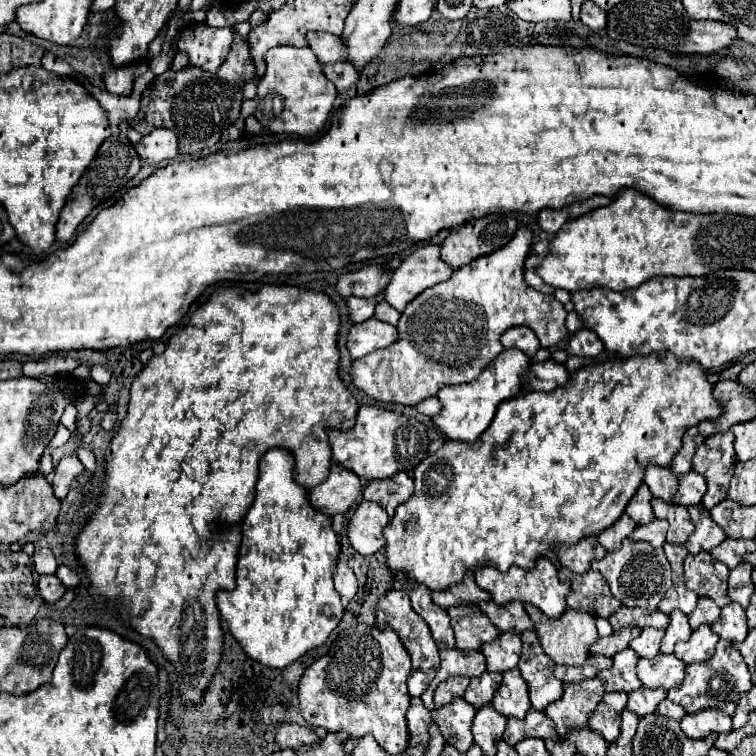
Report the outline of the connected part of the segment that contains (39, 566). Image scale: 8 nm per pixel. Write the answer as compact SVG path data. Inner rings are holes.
M36 547L32 553L32 561L34 561L34 569L38 575L52 575L58 567L54 553L48 547Z

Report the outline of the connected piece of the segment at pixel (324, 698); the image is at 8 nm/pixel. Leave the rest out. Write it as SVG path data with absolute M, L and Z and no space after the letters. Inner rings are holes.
M350 627L340 631L332 641L330 651L304 671L298 687L302 715L314 727L324 727L326 731L344 731L352 739L370 733L386 753L398 755L408 745L408 673L410 657L390 627Z

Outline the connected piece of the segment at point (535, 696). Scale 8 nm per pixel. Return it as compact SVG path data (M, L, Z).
M534 631L522 633L522 653L520 653L518 669L528 685L530 703L534 709L544 711L546 705L562 697L564 683L554 677L552 673L554 661L548 659L548 655L542 651Z

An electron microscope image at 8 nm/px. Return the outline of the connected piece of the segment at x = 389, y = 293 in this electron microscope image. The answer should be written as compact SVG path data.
M438 245L418 247L394 271L392 281L384 289L384 299L396 311L402 311L416 295L420 295L428 287L446 281L452 273L454 269L448 269L448 265L440 261Z

